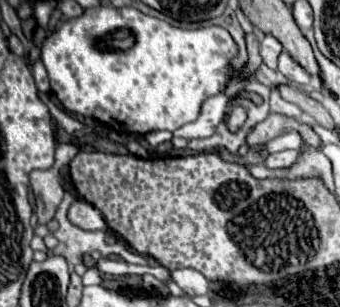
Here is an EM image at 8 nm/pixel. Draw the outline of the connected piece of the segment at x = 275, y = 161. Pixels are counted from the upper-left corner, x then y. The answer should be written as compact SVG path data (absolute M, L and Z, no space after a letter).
M279 151L279 153L271 153L265 159L265 165L269 169L289 169L297 163L299 151Z

